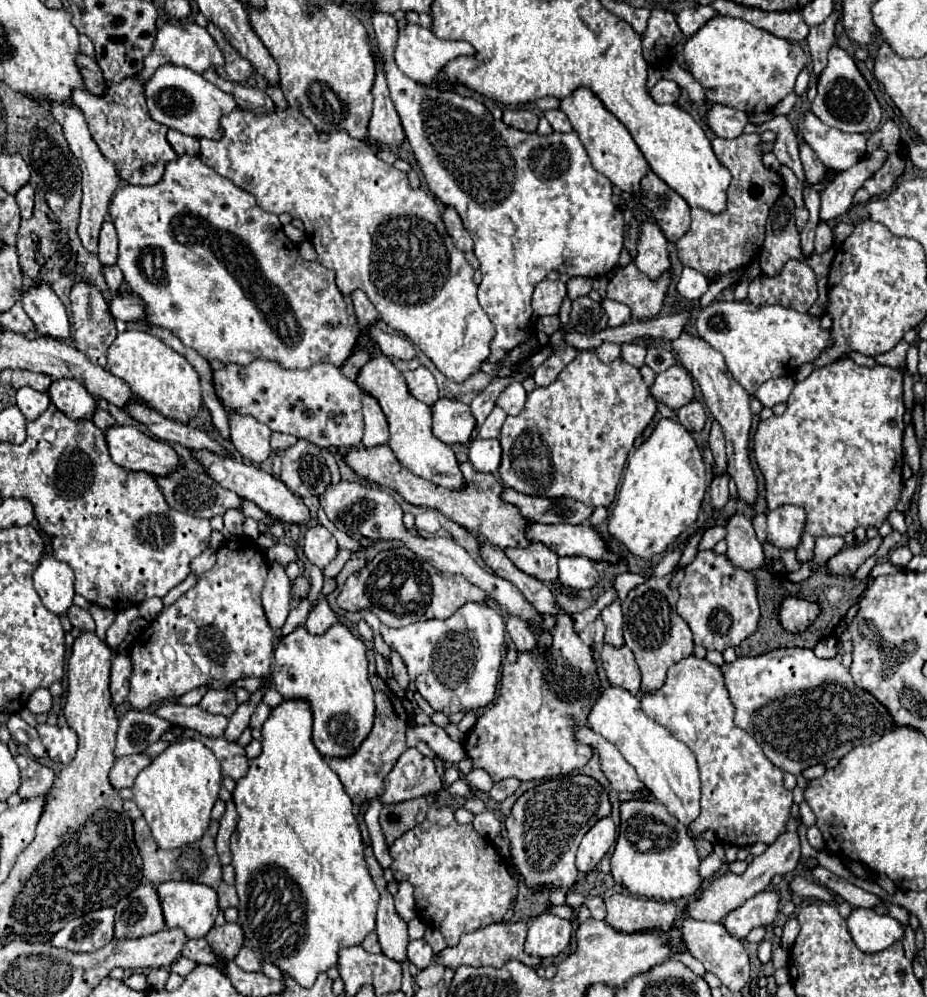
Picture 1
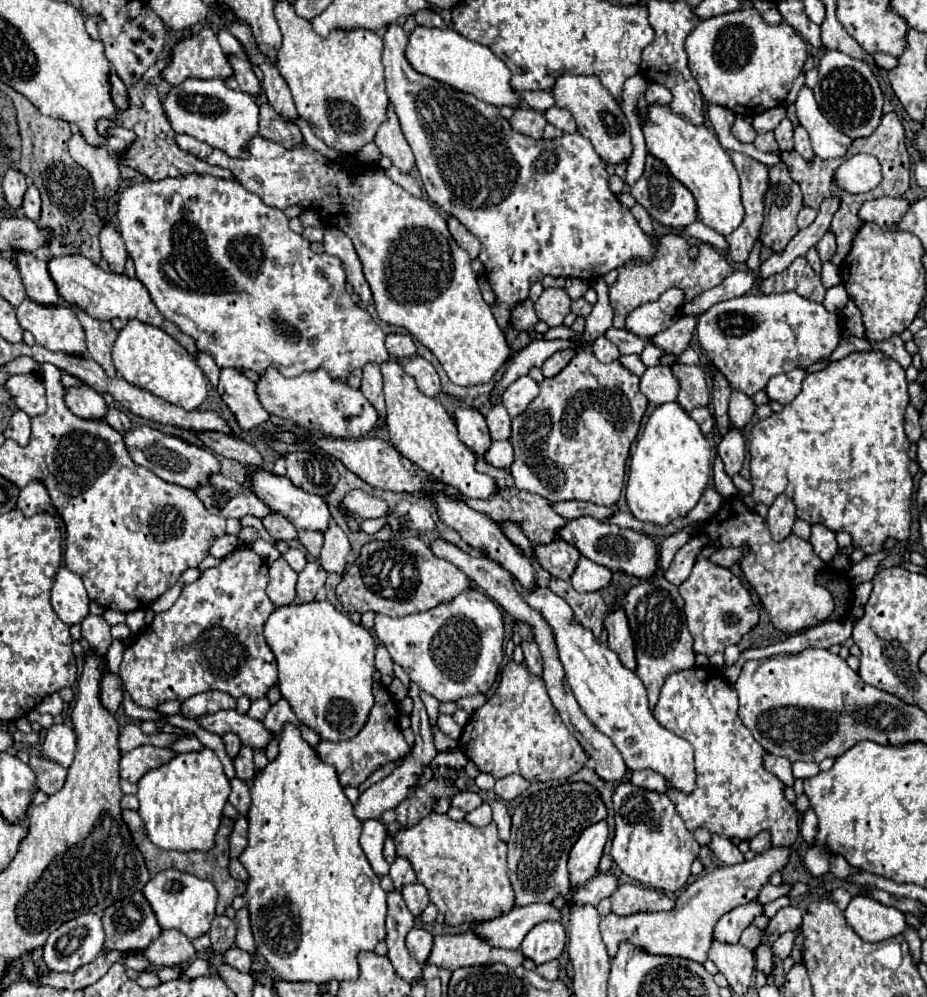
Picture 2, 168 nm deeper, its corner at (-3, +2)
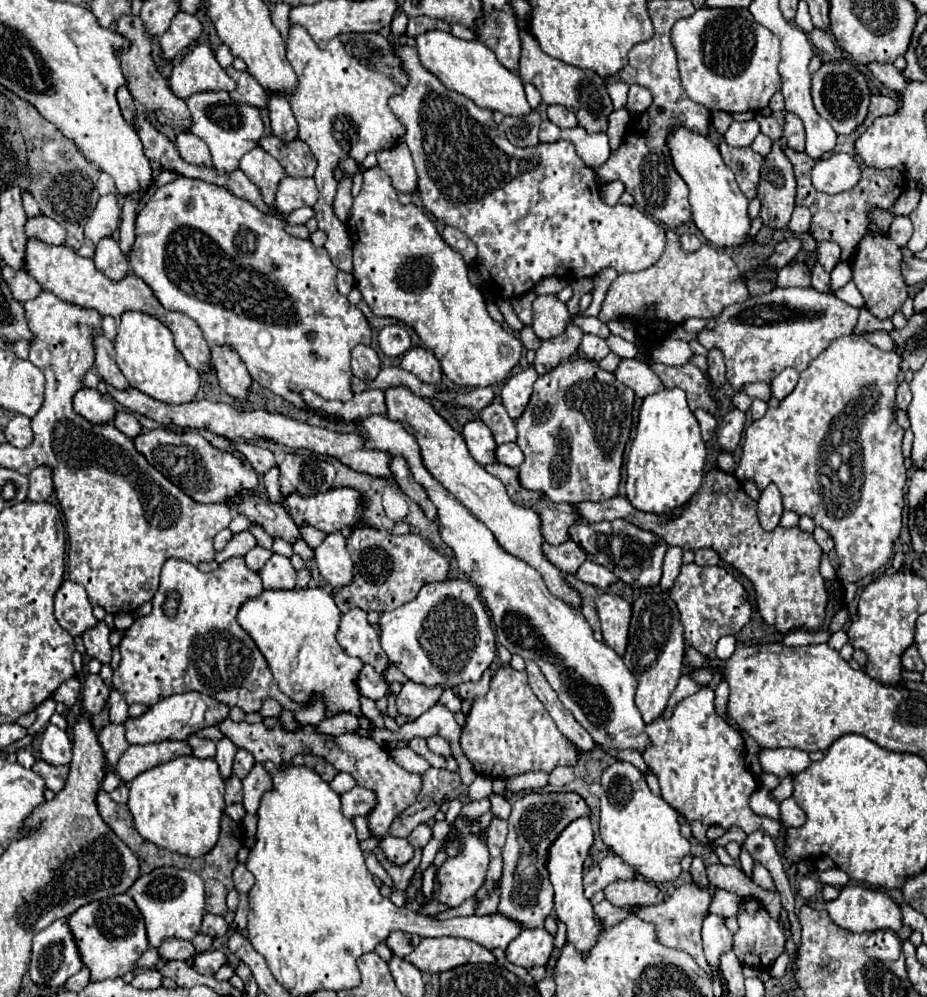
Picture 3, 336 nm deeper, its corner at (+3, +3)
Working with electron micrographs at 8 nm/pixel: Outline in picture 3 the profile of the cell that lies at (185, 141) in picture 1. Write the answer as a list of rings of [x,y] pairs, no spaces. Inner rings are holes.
[[[180,132],[176,138],[176,148],[180,152],[180,156],[188,162],[188,164],[196,164],[196,166],[212,166],[212,158],[210,158],[210,150],[208,146],[194,134],[190,132]]]

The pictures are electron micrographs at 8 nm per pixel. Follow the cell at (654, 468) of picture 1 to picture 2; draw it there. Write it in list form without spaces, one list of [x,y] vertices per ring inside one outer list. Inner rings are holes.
[[[676,403],[656,407],[650,415],[636,451],[630,457],[630,473],[626,483],[626,503],[630,513],[654,525],[668,525],[678,517],[686,517],[700,501],[710,479],[710,445],[698,423]]]

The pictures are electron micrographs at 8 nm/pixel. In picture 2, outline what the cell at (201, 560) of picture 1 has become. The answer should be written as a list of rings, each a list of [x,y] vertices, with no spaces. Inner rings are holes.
[[[222,535],[220,539],[214,541],[210,547],[210,555],[216,559],[224,559],[228,553],[232,553],[238,547],[238,537],[236,535]]]

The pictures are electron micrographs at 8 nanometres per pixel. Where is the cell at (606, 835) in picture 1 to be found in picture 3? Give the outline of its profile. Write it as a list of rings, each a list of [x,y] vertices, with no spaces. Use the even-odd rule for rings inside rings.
[[[582,816],[580,820],[568,824],[568,828],[564,828],[564,832],[560,832],[560,836],[552,842],[552,848],[548,848],[548,874],[554,888],[554,910],[556,916],[568,926],[568,942],[572,942],[582,952],[588,952],[600,934],[600,926],[594,922],[592,904],[582,894],[582,866],[588,858],[592,840],[590,818]]]

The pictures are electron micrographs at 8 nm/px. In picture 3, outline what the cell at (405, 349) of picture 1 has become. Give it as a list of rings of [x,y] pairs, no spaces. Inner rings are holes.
[[[392,324],[392,326],[384,326],[378,334],[378,342],[380,342],[380,348],[386,356],[400,356],[404,354],[406,350],[410,350],[410,334],[406,332],[404,326],[400,324]]]

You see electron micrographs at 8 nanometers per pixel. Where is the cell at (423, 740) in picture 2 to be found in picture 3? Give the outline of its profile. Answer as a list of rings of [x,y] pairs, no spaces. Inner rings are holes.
[[[354,786],[352,790],[340,794],[342,800],[342,814],[346,818],[354,818],[354,816],[368,816],[370,810],[376,806],[376,796],[374,792]]]

